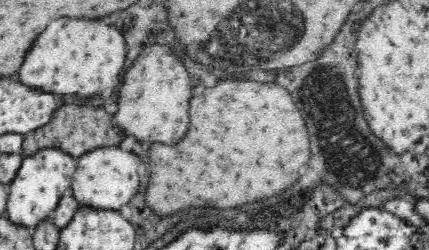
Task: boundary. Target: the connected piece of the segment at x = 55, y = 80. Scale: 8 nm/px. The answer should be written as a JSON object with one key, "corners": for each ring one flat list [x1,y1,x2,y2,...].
{"corners":[[57,19,37,37,35,45,29,49,25,63,21,65,17,77,23,85,43,89,47,93,79,95,91,97,103,89,113,89,121,83,125,61,125,41,123,35,103,21,81,21,81,19]]}

